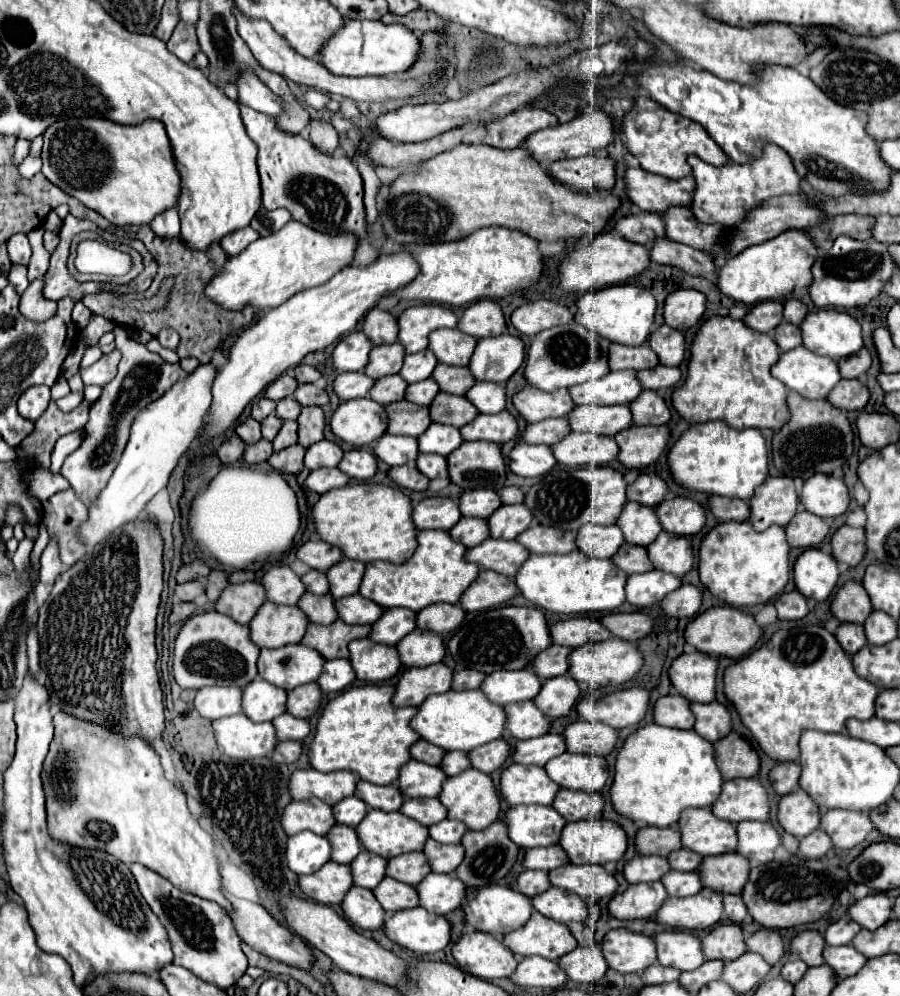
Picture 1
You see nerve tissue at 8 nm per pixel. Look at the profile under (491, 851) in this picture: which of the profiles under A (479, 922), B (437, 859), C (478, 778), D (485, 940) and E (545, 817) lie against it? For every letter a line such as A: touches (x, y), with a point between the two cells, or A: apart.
A: touches (489, 885)
B: touches (463, 856)
C: touches (484, 828)
D: apart
E: touches (510, 837)

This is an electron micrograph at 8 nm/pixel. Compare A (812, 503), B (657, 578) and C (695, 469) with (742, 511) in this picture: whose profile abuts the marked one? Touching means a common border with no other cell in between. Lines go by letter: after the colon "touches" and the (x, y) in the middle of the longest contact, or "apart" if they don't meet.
A: apart
B: apart
C: touches (730, 497)

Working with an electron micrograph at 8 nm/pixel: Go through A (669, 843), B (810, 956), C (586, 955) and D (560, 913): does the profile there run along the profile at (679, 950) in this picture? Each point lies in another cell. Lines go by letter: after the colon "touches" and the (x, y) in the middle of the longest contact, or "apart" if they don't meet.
A: apart
B: apart
C: apart
D: apart

